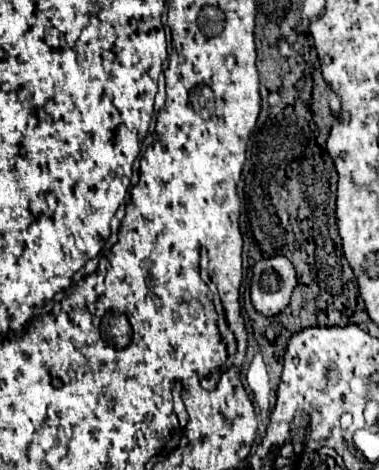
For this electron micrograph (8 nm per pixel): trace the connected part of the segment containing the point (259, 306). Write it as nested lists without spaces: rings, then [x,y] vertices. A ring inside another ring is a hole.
[[[286,256],[264,258],[252,268],[250,298],[254,308],[264,316],[280,314],[288,306],[294,286],[296,272]]]

